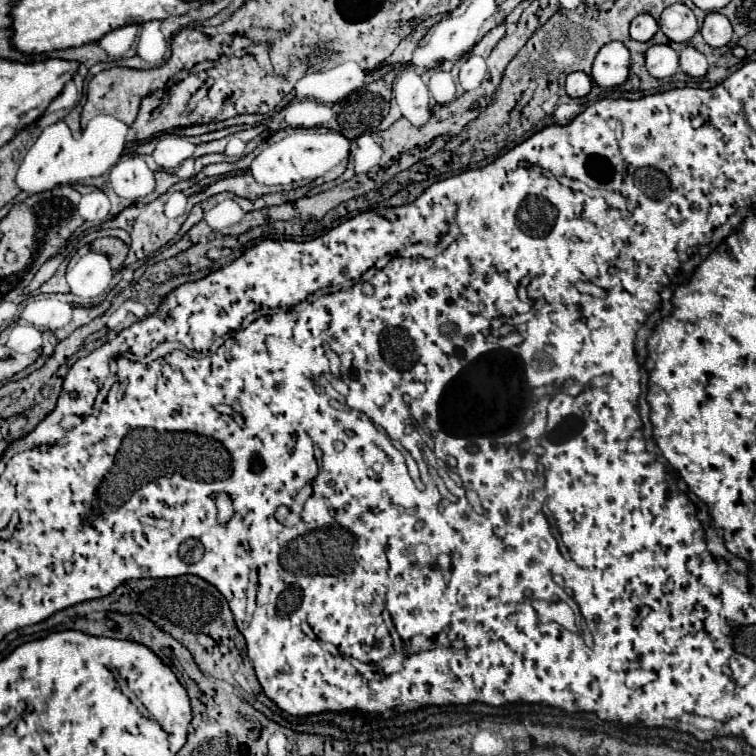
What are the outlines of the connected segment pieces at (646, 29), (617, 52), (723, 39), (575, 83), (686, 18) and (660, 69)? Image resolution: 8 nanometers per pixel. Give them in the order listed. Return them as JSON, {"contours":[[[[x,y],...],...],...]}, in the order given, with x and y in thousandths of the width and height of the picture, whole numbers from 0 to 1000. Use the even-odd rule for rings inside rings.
{"contours":[[[[848,19],[835,29],[835,50],[843,56],[856,56],[864,50],[864,45],[872,40],[869,29],[858,19]]],[[[824,56],[800,58],[787,74],[782,103],[795,116],[821,114],[832,101],[835,71]]],[[[938,16],[927,34],[927,48],[933,50],[933,56],[940,63],[954,63],[954,61],[964,58],[967,48],[970,48],[967,29],[951,16]]],[[[758,95],[750,101],[750,108],[747,108],[747,119],[755,130],[771,130],[779,124],[782,119],[782,103],[771,95]]],[[[890,5],[880,11],[872,34],[888,56],[901,56],[901,58],[909,58],[925,40],[917,16],[906,5]]],[[[861,61],[856,66],[856,93],[864,103],[885,103],[896,95],[898,90],[898,79],[896,79],[896,69],[882,61]]]]}

